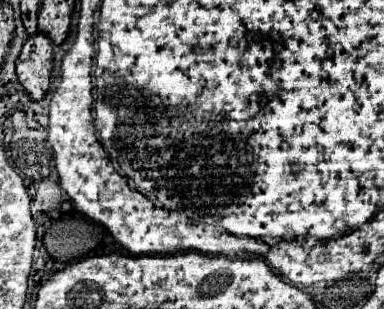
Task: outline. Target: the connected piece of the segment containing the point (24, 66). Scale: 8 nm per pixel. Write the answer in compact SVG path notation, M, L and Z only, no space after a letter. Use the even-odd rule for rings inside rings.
M36 32L34 36L26 38L16 60L16 72L20 84L26 88L32 100L40 100L50 86L52 58L52 42L46 34Z

